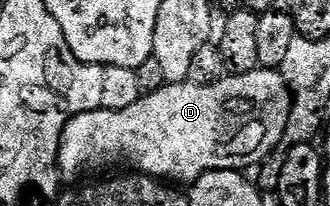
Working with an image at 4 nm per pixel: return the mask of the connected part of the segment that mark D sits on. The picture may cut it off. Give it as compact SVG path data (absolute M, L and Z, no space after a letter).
M258 67L249 73L225 75L213 85L164 83L161 86L153 93L145 92L134 107L126 107L122 111L101 107L70 118L60 136L56 160L61 178L65 182L76 183L83 173L116 169L112 171L135 171L172 183L191 183L219 169L248 171L251 165L259 166L272 156L286 131L292 110L292 93L288 89L288 82L274 69Z

